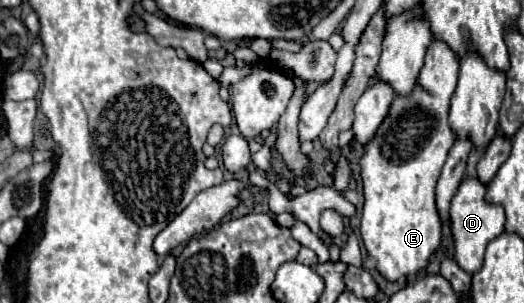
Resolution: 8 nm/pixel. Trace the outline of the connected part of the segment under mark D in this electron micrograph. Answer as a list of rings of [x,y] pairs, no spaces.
[[[467,176],[453,196],[451,202],[451,234],[453,234],[453,246],[455,246],[455,260],[457,264],[473,274],[481,268],[485,246],[503,232],[505,224],[505,212],[501,204],[489,204],[485,200],[485,184],[477,176]]]

